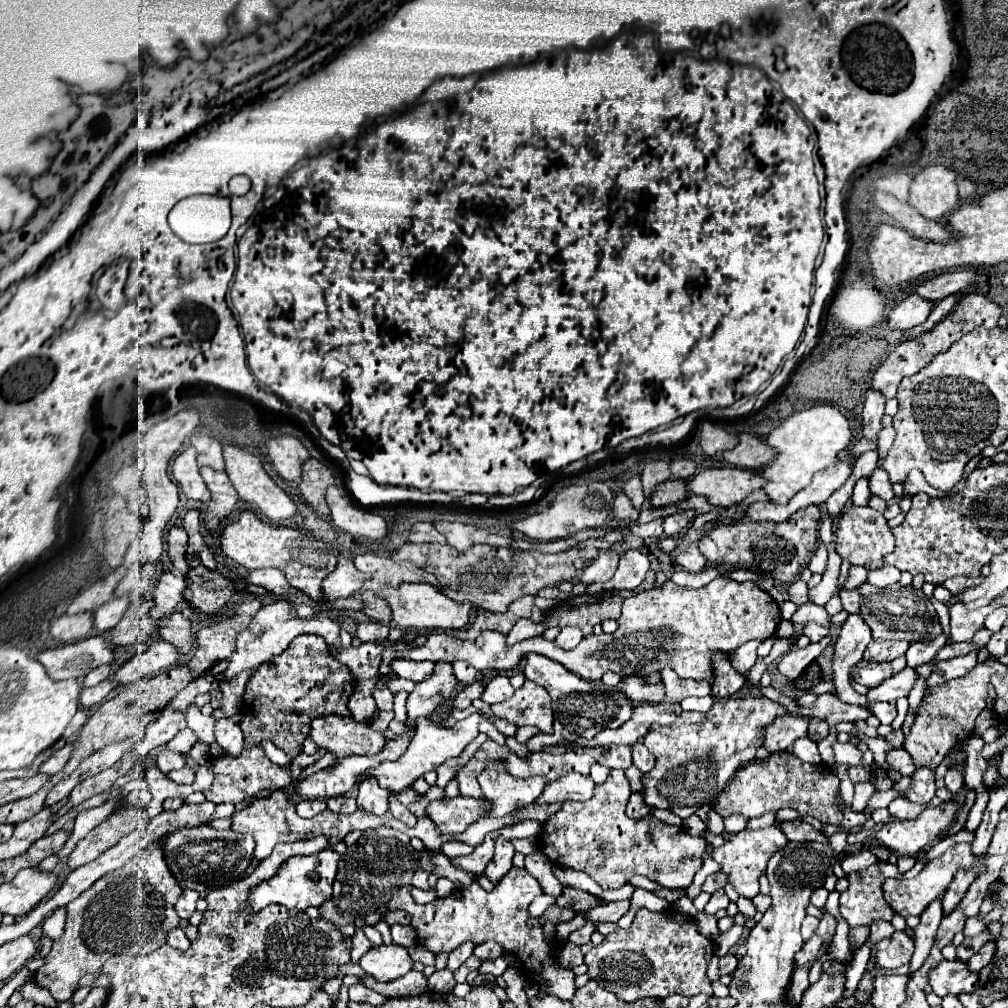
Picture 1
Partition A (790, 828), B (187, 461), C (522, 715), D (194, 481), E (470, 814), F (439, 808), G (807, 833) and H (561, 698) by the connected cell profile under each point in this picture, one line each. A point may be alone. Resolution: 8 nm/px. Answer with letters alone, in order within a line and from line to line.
A G
B D
C
E F
H

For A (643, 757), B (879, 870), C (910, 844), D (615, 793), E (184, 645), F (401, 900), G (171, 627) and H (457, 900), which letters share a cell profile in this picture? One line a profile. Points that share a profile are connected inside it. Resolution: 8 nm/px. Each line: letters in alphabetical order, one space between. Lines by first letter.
A
B
C
D
E G
F H

